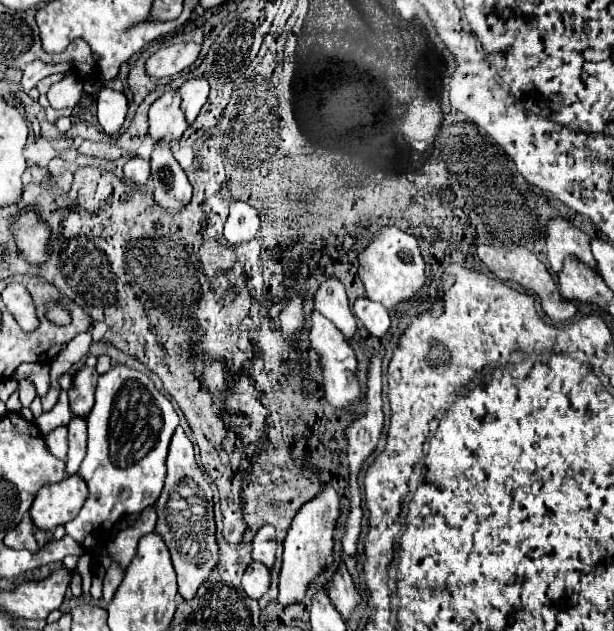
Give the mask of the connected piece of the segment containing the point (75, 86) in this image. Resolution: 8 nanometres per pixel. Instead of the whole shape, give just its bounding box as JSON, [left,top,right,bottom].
[48,71,82,109]

